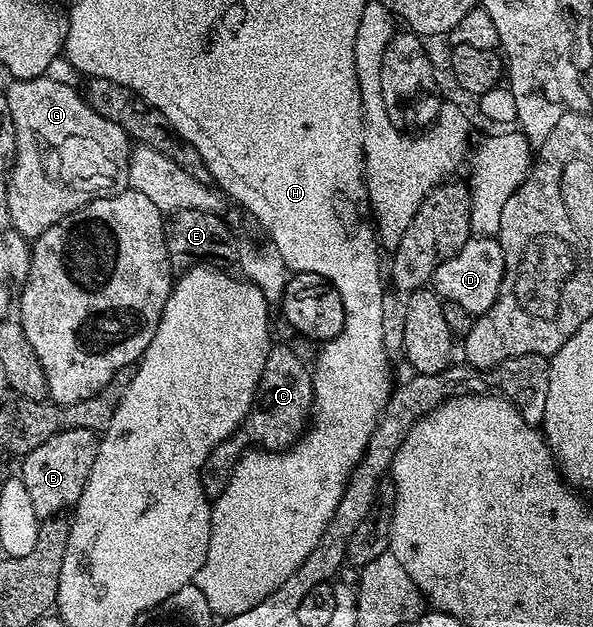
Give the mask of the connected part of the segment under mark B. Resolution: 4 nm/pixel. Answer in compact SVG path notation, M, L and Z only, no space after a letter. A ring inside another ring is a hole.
M69 429L49 437L49 441L41 441L37 449L22 456L21 478L29 489L29 498L33 501L33 509L39 520L56 518L66 507L67 510L74 508L85 489L85 481L89 481L99 441L100 436L89 429Z

